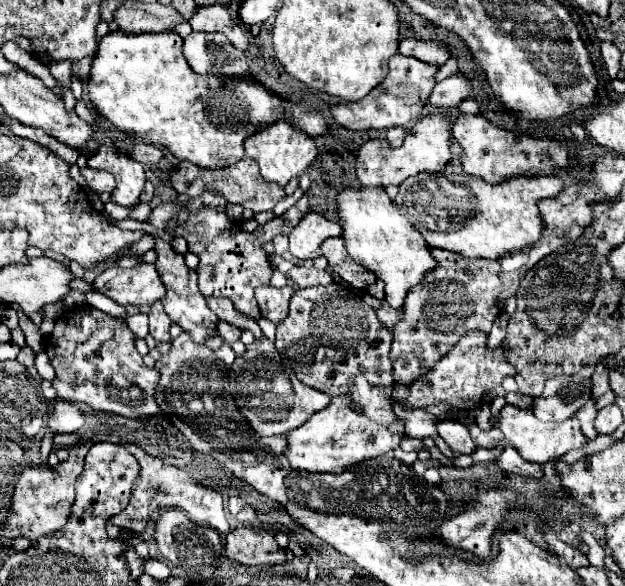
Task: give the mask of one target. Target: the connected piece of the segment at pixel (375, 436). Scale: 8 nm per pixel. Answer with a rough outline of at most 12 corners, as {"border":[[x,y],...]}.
{"border":[[336,396],[296,432],[294,470],[342,472],[398,448],[404,424]]}

